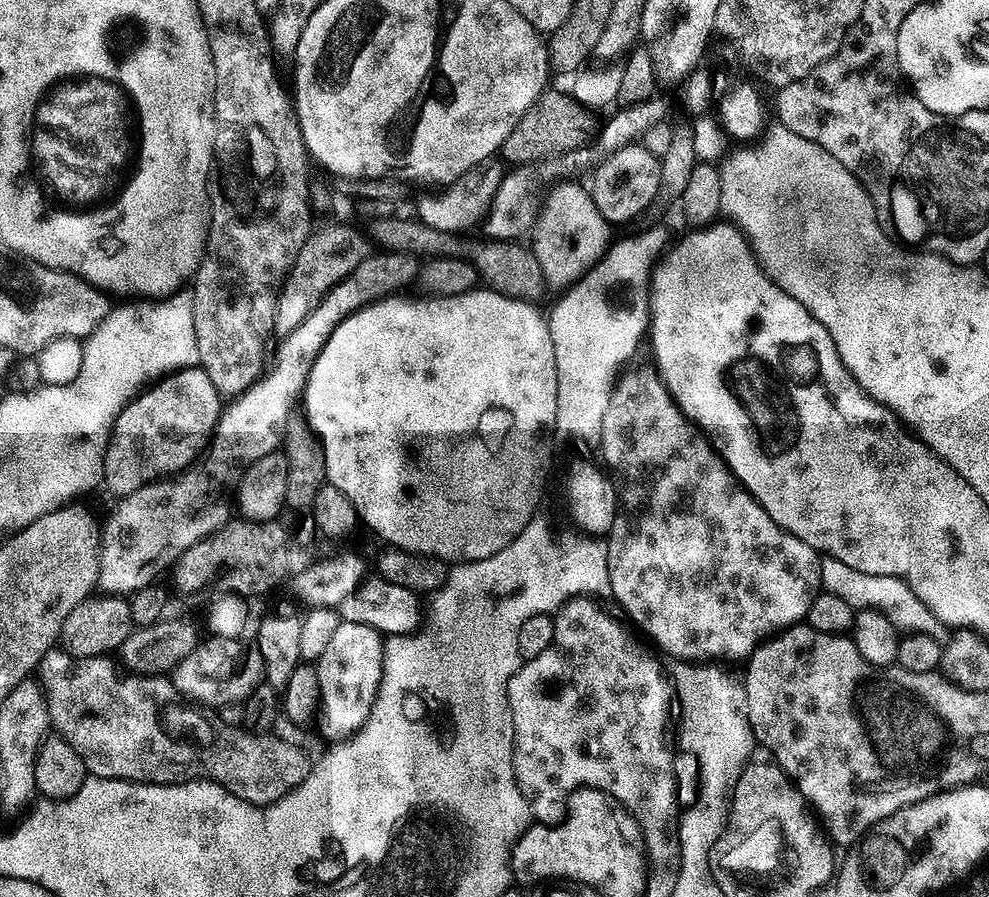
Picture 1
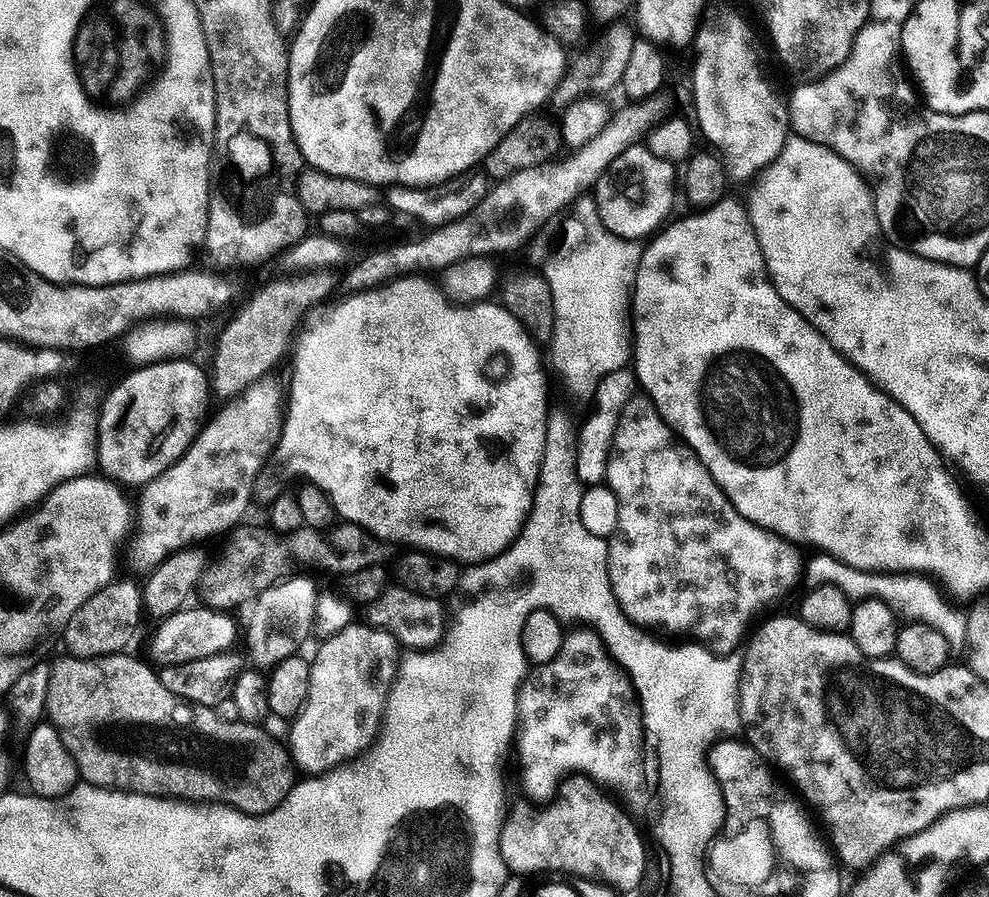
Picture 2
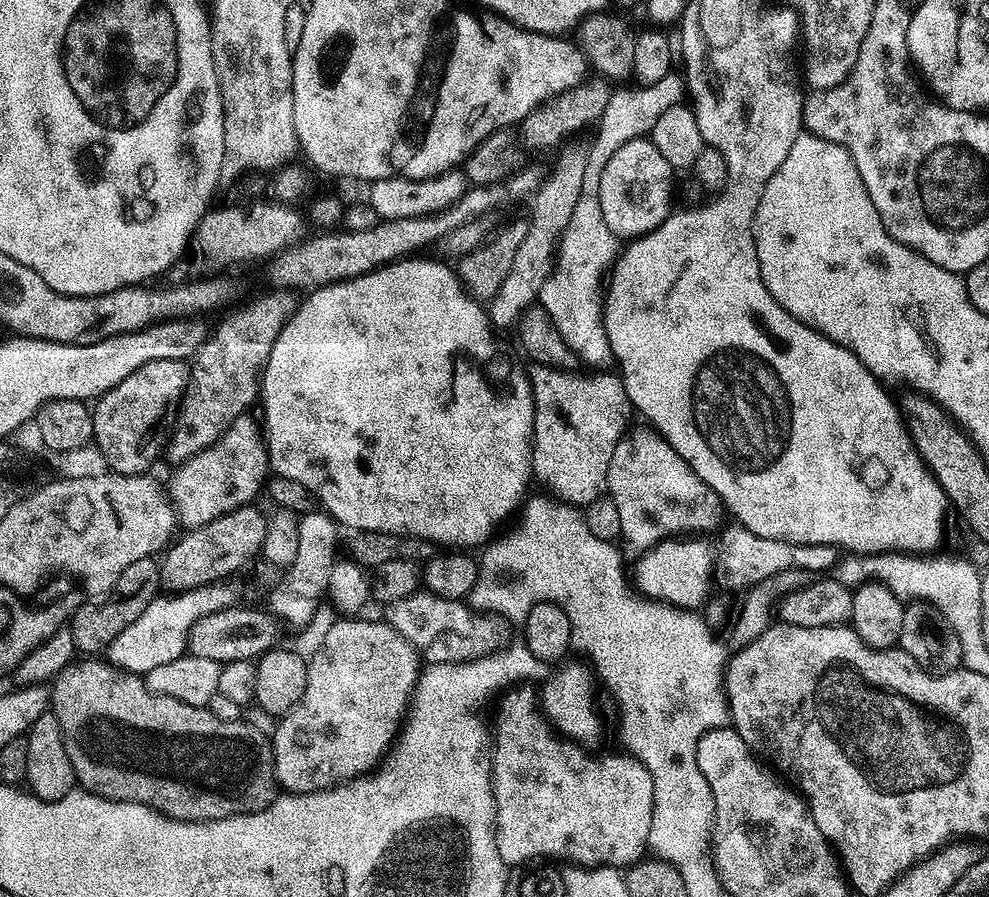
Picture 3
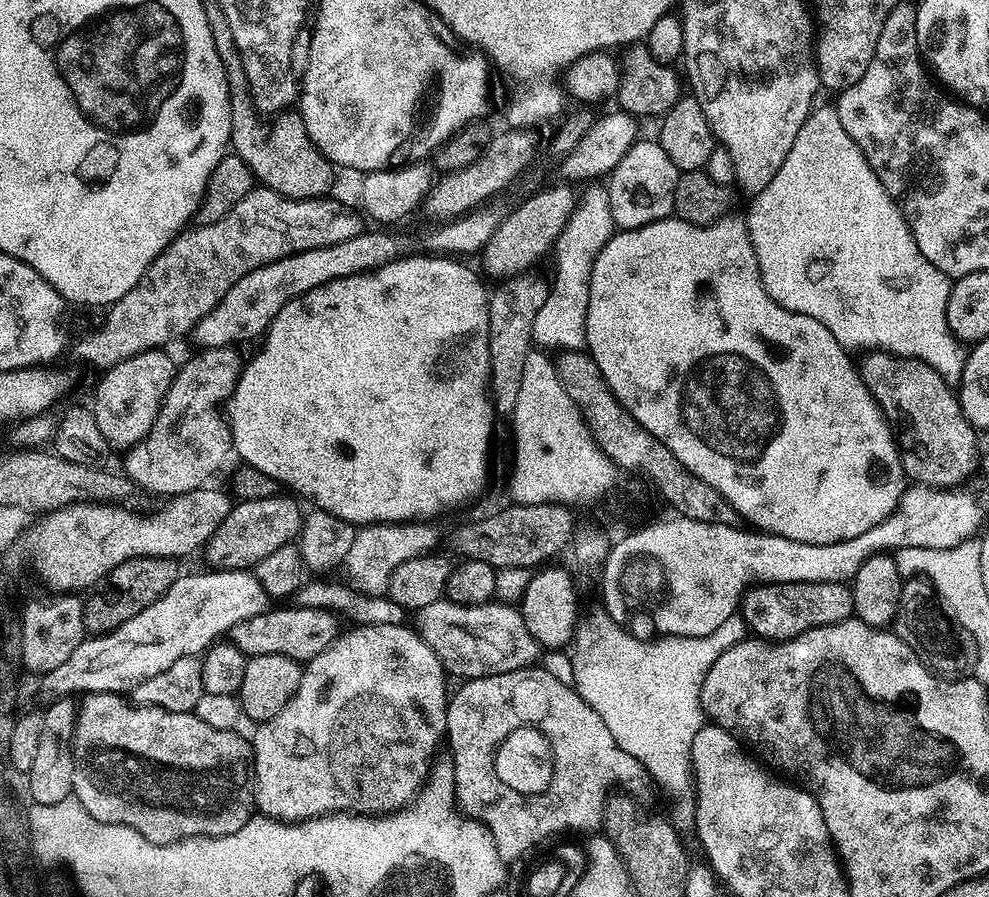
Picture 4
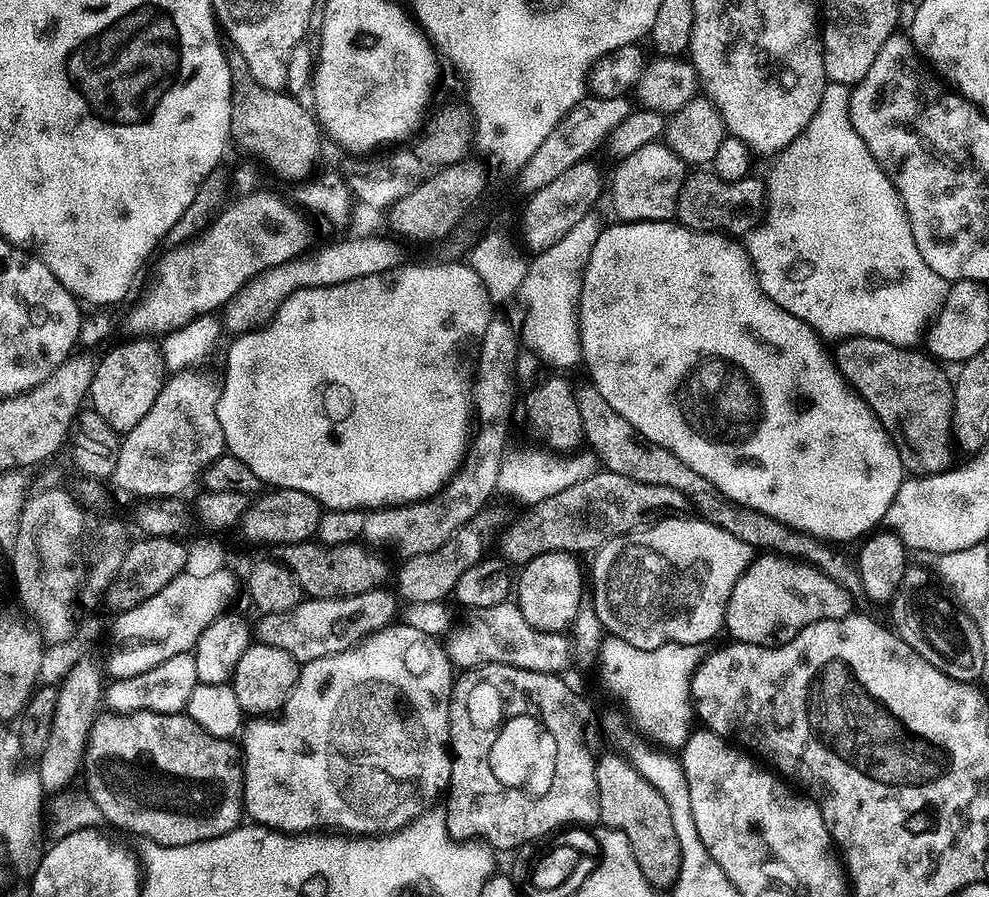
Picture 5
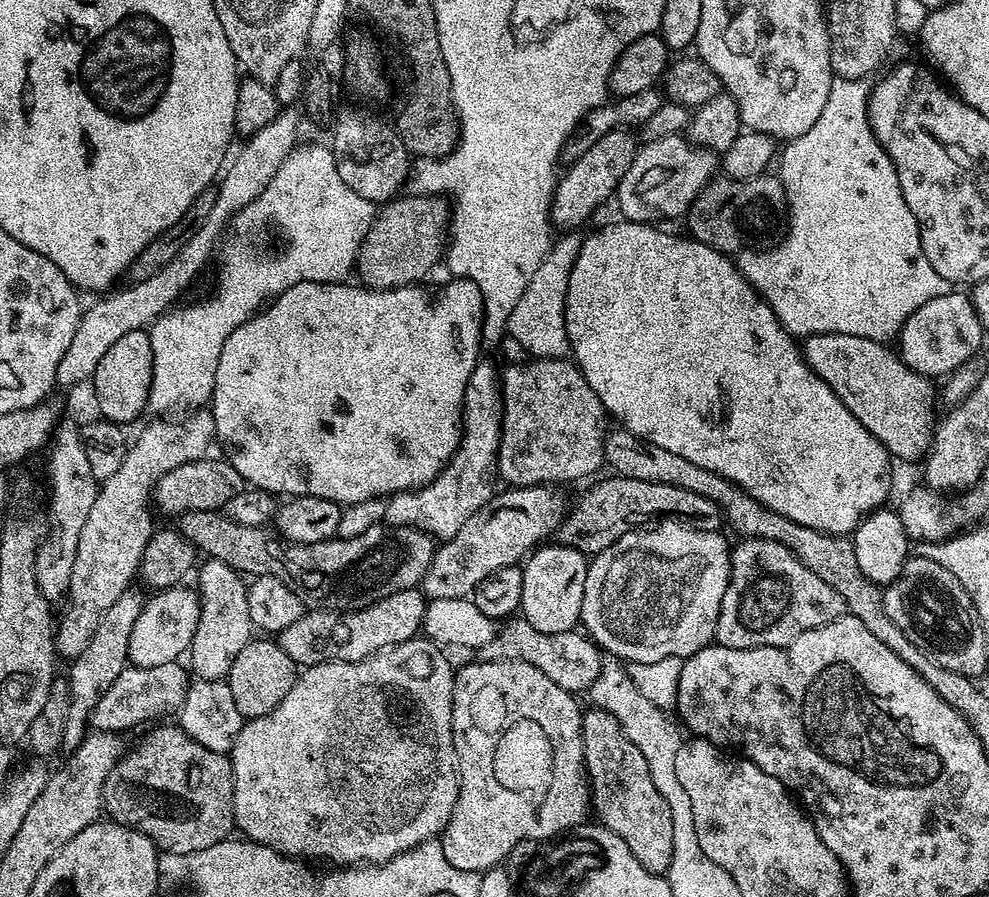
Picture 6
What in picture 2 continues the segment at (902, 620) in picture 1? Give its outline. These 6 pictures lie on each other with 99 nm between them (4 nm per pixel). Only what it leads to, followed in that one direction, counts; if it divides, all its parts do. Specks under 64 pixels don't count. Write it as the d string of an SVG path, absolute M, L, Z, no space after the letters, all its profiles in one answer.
M812 554L807 557L802 584L805 589L818 586L838 586L842 594L846 594L855 602L857 600L882 600L890 605L897 614L908 622L921 622L934 626L946 638L953 653L959 654L968 643L968 614L962 607L955 608L940 593L941 585L935 579L915 572L872 571L858 569L827 554Z

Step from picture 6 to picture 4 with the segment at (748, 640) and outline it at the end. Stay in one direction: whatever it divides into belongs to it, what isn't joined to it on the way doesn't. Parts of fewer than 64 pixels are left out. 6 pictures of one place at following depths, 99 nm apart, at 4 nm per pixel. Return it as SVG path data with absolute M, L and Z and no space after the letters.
M786 582L785 584L758 584L744 593L738 609L748 624L749 633L762 640L779 642L792 640L801 636L806 630L814 630L818 626L830 626L843 620L853 619L852 590L848 584L835 584L834 582Z

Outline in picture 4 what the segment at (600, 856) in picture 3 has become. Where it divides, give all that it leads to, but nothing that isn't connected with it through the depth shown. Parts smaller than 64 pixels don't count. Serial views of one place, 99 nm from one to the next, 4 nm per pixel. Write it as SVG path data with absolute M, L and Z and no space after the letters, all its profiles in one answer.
M529 666L519 668L510 674L490 674L486 678L474 678L464 680L461 688L451 693L448 701L448 713L446 714L446 746L450 753L452 769L456 778L456 793L459 803L463 809L472 817L477 818L481 824L485 824L494 838L494 846L498 846L498 854L505 862L512 862L523 854L527 848L543 842L547 836L555 832L588 832L599 829L604 823L604 806L613 791L612 788L624 776L624 763L629 759L626 750L614 742L610 730L606 730L606 722L598 718L597 712L576 693L571 683L559 680L552 672L547 672L541 666Z

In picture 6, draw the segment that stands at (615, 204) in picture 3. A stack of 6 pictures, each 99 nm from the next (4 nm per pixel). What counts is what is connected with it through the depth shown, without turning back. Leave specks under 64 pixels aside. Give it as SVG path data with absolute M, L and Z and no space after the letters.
M680 134L658 138L657 141L645 143L637 151L634 162L630 162L630 170L626 170L622 182L616 187L614 200L620 203L620 212L624 215L621 217L633 224L672 220L687 213L696 195L717 172L717 153L696 147Z

